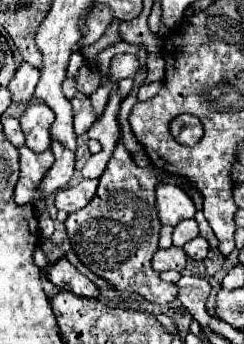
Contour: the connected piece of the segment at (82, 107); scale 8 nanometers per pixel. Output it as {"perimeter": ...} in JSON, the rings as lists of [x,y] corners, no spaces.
{"perimeter":[[[75,93],[75,97],[71,99],[71,105],[73,105],[73,113],[75,113],[75,135],[83,135],[97,121],[99,115],[91,107],[89,97],[83,93]]]}

